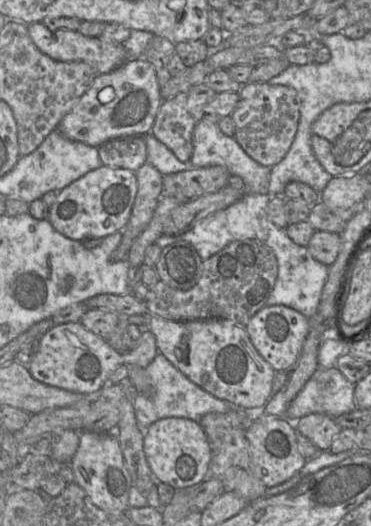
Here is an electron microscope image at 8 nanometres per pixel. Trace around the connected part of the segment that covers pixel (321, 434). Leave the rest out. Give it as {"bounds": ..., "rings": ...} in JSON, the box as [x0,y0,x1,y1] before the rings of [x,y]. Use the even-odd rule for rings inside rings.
{"bounds":[289,413,342,451],"rings":[[[312,413],[289,421],[298,433],[311,440],[320,451],[328,451],[333,439],[342,430],[334,418],[325,414]]]}

